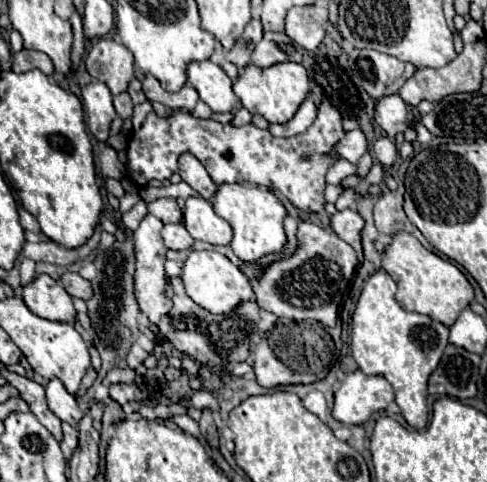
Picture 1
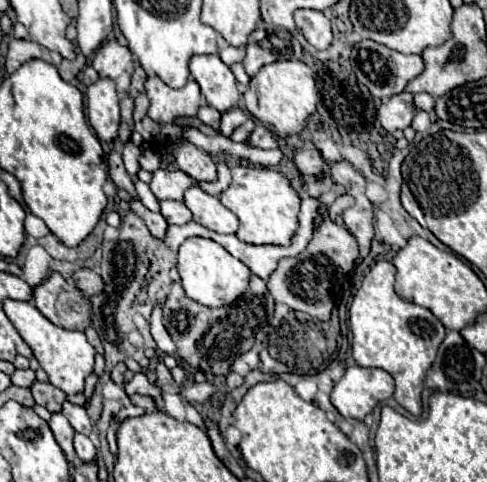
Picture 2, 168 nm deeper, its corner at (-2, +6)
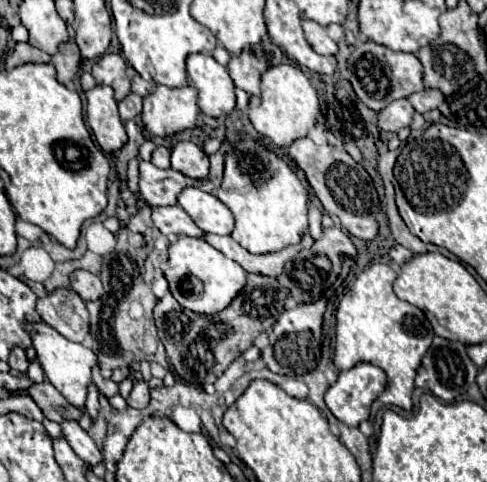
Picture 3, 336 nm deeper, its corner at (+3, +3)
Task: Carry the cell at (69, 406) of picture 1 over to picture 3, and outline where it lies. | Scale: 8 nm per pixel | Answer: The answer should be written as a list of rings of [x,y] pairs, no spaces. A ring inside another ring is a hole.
[[[66,419],[66,421],[60,423],[60,427],[62,427],[62,433],[64,433],[64,437],[68,439],[70,447],[74,449],[74,453],[76,453],[80,459],[84,459],[84,461],[90,463],[90,465],[96,465],[98,461],[102,461],[100,449],[98,449],[96,443],[92,441],[92,437],[78,425],[78,421]]]

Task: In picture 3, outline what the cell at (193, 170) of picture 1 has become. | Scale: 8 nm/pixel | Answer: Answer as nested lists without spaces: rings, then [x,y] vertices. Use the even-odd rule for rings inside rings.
[[[180,141],[172,149],[172,169],[192,179],[206,179],[210,171],[208,155],[190,141]]]

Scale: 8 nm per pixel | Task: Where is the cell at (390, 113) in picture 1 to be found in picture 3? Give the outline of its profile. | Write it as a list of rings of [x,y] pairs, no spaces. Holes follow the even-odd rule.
[[[408,99],[392,101],[378,113],[378,127],[382,131],[398,131],[402,127],[408,127],[412,123],[412,113],[414,109]]]

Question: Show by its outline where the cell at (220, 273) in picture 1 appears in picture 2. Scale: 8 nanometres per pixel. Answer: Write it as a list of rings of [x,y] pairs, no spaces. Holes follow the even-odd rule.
[[[199,236],[187,238],[179,246],[177,256],[179,256],[177,270],[179,270],[185,294],[203,306],[211,306],[211,308],[227,306],[233,300],[237,300],[249,286],[249,274],[251,274],[249,268],[241,260],[233,258],[221,244],[213,240],[199,238]]]

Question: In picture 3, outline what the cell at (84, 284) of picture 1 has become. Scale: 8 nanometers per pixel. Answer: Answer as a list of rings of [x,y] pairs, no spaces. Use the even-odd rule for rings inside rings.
[[[78,269],[70,275],[70,287],[84,299],[84,301],[96,301],[102,297],[104,293],[104,287],[102,287],[102,281],[98,275],[90,273],[90,271],[84,271],[84,269]]]

